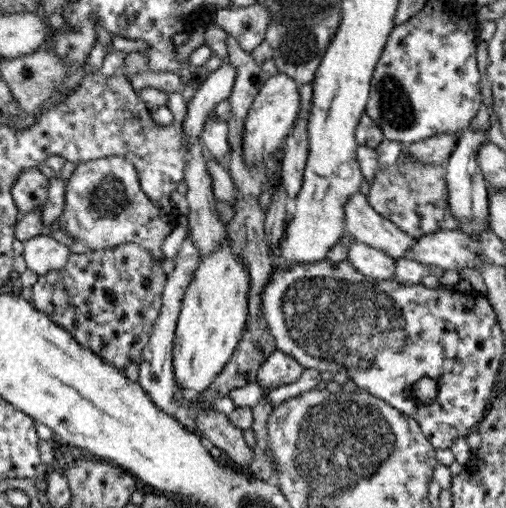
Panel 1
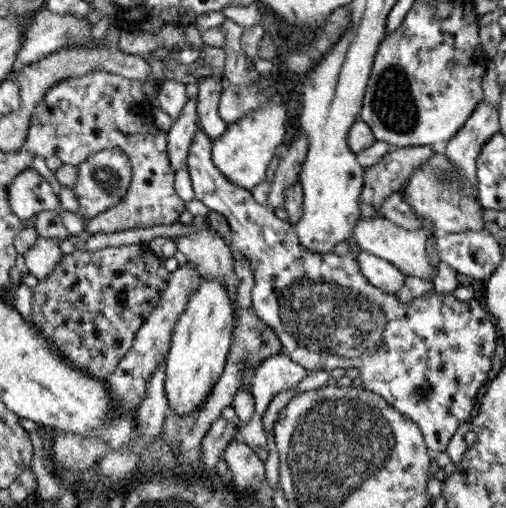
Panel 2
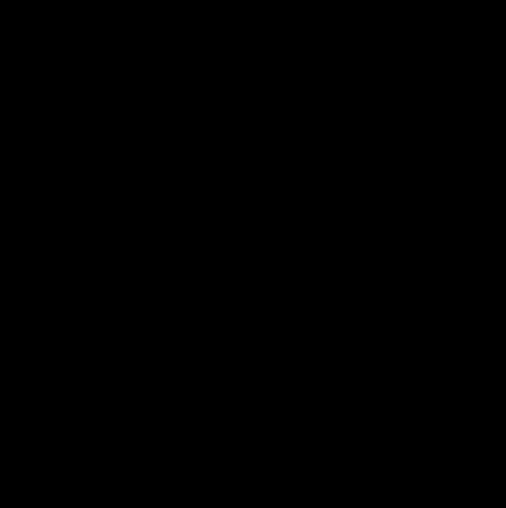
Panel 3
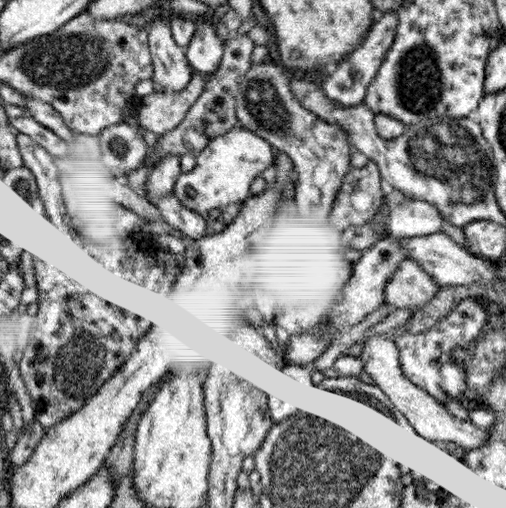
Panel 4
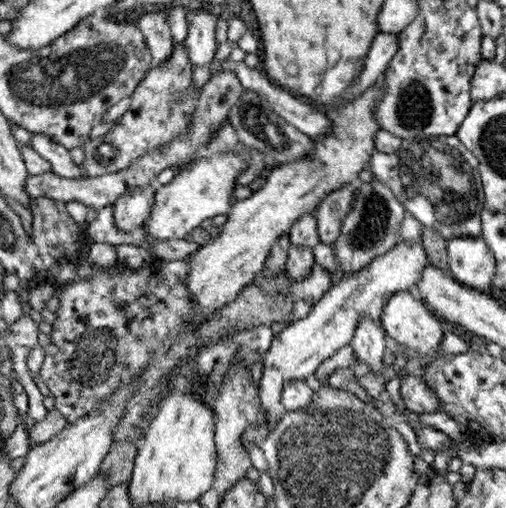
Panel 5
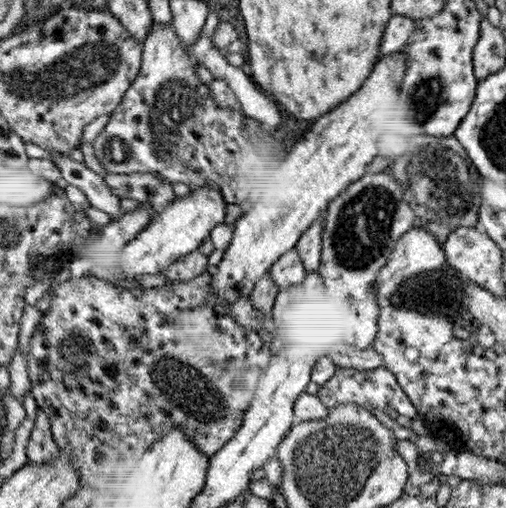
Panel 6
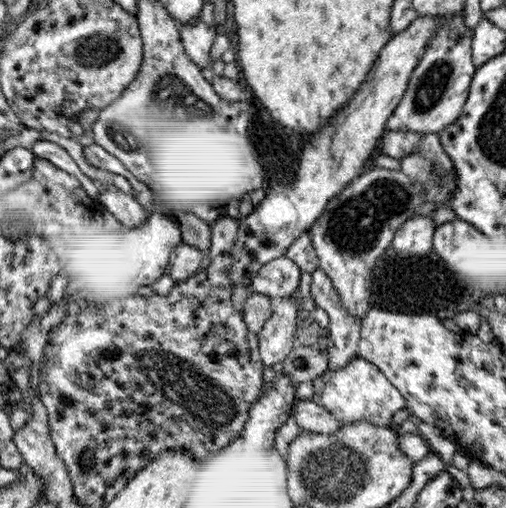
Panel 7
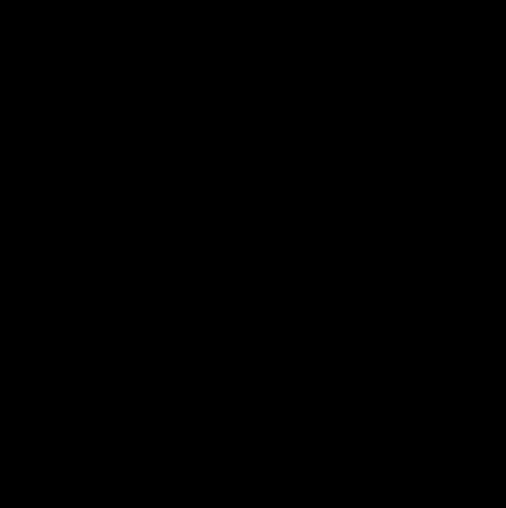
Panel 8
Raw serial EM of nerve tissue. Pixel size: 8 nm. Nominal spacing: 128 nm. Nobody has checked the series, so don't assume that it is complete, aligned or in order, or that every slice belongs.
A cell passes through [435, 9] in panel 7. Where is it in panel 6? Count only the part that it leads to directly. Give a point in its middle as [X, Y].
[411, 1]

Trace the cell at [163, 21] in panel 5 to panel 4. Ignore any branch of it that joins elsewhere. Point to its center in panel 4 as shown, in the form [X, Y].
[172, 69]

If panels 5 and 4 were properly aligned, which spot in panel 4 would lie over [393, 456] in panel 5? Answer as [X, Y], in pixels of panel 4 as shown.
[378, 464]

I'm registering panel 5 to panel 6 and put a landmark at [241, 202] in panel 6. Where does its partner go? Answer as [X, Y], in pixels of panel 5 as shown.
[235, 192]

